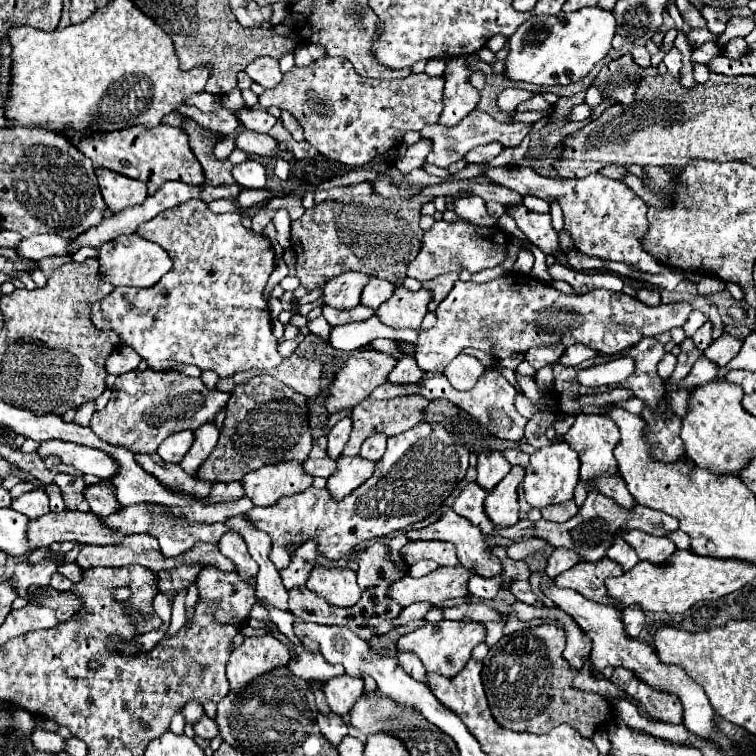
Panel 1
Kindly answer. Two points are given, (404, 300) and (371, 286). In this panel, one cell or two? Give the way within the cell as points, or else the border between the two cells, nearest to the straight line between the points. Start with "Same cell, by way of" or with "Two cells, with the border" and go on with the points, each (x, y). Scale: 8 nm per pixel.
Two cells, with the border (376, 310), (380, 305), (382, 305), (382, 303), (385, 303), (388, 299), (390, 299), (390, 297), (393, 295), (396, 285)

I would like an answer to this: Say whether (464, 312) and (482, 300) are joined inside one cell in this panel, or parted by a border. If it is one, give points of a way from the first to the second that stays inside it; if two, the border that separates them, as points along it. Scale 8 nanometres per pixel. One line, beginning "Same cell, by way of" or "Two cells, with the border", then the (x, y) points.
Same cell, by way of (472, 308)

